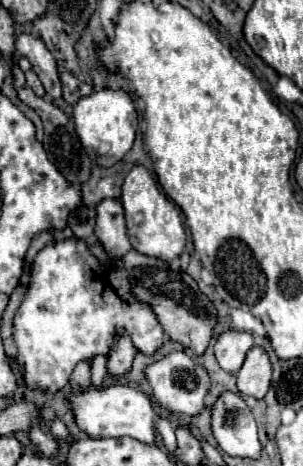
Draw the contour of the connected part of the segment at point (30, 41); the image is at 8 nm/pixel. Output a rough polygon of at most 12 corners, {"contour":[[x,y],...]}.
{"contour":[[34,34],[16,36],[48,100],[60,98],[56,60]]}

